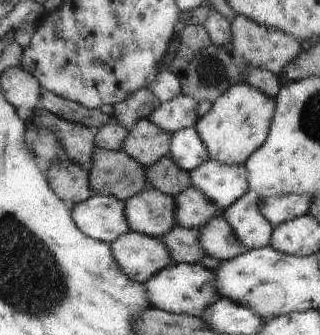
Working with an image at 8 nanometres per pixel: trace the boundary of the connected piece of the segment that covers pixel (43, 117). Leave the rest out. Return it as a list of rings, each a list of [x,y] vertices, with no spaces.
[[[38,106],[31,119],[27,120],[28,129],[33,124],[44,125],[44,127],[56,131],[56,135],[66,145],[67,157],[84,169],[93,169],[94,153],[98,151],[96,130],[86,125],[62,119],[53,111],[42,106]]]

